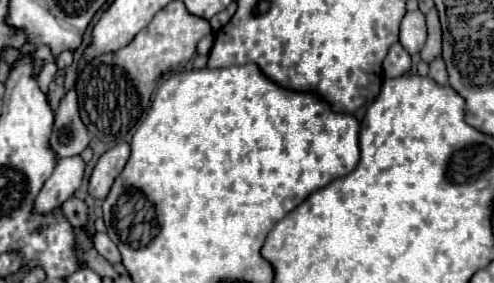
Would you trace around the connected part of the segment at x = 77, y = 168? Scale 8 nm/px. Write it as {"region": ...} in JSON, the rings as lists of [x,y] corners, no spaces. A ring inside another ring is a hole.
{"region":[[[80,155],[74,157],[64,157],[58,161],[54,173],[50,179],[44,183],[40,195],[36,197],[34,209],[38,213],[48,213],[54,207],[62,205],[66,199],[74,195],[74,191],[80,187],[82,177],[84,177],[84,161]]]}

